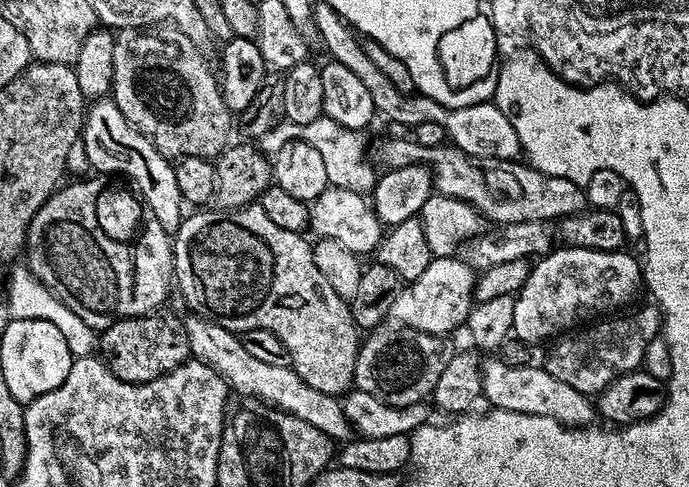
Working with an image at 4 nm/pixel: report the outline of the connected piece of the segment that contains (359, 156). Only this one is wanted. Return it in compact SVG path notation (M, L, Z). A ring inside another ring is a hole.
M322 115L314 122L305 124L282 122L274 130L258 137L258 147L265 154L275 154L278 150L282 150L282 146L289 140L304 140L310 146L314 146L318 154L322 154L322 162L326 166L326 178L331 187L368 194L376 187L378 176L377 173L372 173L374 164L366 155L370 144L368 146L368 140L364 135L363 131L354 128L340 128L338 122L334 122L329 116Z

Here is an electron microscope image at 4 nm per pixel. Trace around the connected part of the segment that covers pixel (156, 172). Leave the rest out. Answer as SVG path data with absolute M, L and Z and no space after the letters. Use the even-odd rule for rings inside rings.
M101 98L87 109L84 117L82 148L84 156L100 172L117 172L125 176L139 199L148 203L151 219L162 226L162 230L174 234L186 215L186 203L179 194L173 161L169 160L139 132L118 110L116 101ZM140 191L140 192L139 192ZM144 199L144 200L143 200Z

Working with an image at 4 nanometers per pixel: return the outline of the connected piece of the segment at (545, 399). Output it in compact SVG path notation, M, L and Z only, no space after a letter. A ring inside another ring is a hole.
M499 358L485 359L482 364L482 386L483 399L485 401L488 399L492 408L505 408L518 414L538 414L546 418L554 418L568 428L589 427L595 421L592 419L597 419L598 416L593 401L585 393L574 390L574 386L566 386L566 382L554 378L554 374L547 372L543 366L535 368L531 363L526 366L506 366L506 362L502 362Z

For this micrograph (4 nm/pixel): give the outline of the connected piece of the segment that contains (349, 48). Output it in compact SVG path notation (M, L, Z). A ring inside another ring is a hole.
M326 2L313 3L312 17L316 23L316 36L324 43L325 50L332 55L329 57L335 63L346 66L361 79L366 90L370 90L370 98L374 98L374 106L381 117L385 116L386 119L393 120L396 124L405 124L408 130L415 130L422 122L438 122L438 126L444 128L445 137L455 147L478 158L493 156L499 160L516 160L521 155L522 149L518 134L514 130L510 118L506 118L506 114L502 114L502 110L495 102L447 108L434 102L434 98L429 96L398 90L392 85L390 78L386 78L386 74L382 74L382 70L378 70L378 66L374 66L374 62L370 62L370 58L366 58L361 37L329 4Z

